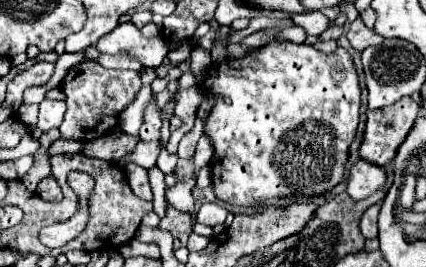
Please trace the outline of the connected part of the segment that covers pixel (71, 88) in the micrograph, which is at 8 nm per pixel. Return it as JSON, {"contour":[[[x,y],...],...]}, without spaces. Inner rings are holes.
{"contour":[[[89,60],[89,62],[69,68],[69,72],[61,84],[67,94],[67,112],[65,112],[63,124],[59,126],[61,138],[89,142],[89,140],[101,138],[103,134],[107,134],[109,130],[113,130],[117,126],[121,112],[135,100],[135,96],[141,88],[141,78],[139,78],[139,72],[105,70],[97,62]],[[83,74],[85,74],[85,78],[83,78]]]}

